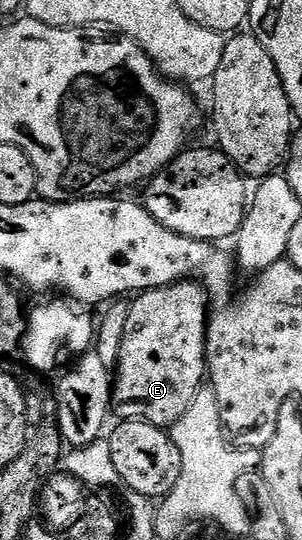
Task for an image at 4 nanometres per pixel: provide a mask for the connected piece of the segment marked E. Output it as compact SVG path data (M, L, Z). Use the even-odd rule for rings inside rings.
M182 280L168 287L152 288L139 293L130 304L128 323L124 326L124 342L120 346L120 358L116 375L112 380L112 412L119 421L142 420L158 428L169 429L196 398L207 379L206 370L206 322L208 297L201 283Z

